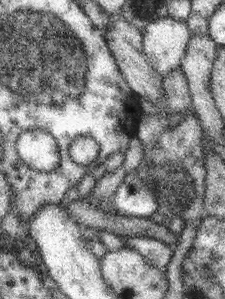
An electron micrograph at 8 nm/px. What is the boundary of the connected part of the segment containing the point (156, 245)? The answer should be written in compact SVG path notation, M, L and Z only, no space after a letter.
M147 235L125 237L122 240L125 246L137 249L139 253L145 255L148 261L151 262L151 266L162 270L163 274L167 273L167 265L169 265L171 259L173 259L173 245L169 245L153 237L147 237Z

